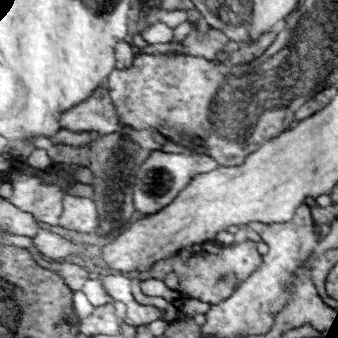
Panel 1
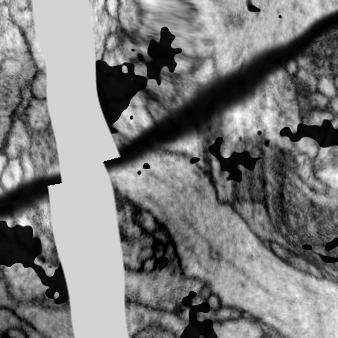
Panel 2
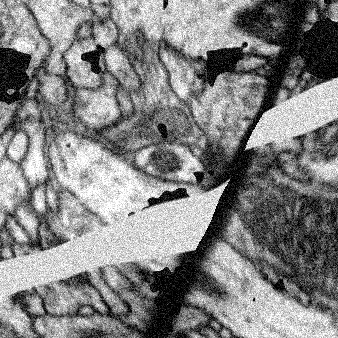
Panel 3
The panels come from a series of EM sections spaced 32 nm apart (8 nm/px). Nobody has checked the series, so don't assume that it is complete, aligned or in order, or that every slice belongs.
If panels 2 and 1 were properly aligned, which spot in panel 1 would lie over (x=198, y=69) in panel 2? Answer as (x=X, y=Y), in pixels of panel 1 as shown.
(x=46, y=151)

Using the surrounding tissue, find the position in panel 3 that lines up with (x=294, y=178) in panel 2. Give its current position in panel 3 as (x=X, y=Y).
(x=280, y=175)

